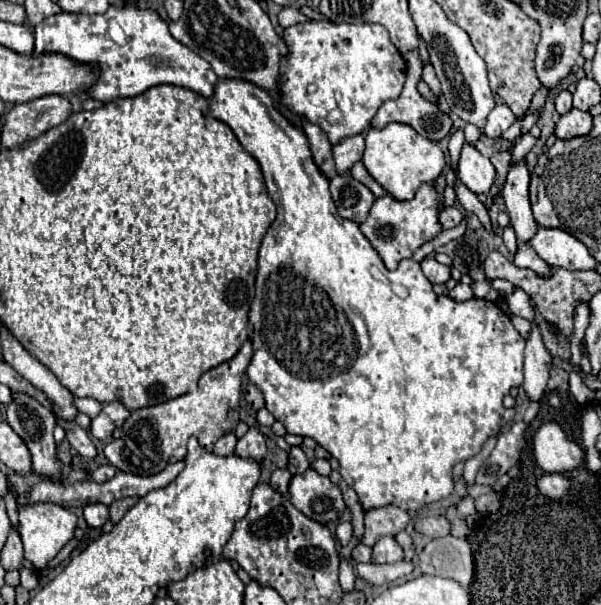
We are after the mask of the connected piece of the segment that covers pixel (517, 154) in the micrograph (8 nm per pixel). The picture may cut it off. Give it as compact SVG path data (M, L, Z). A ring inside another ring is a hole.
M527 133L515 141L514 147L511 151L512 163L517 163L518 161L524 161L526 154L532 149L536 144L537 138Z

